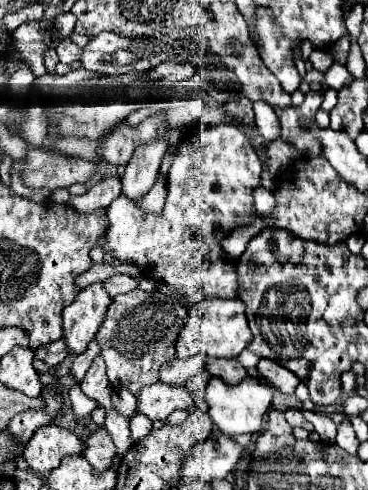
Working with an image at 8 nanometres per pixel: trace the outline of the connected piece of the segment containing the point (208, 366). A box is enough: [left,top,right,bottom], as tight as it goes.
[203,358,247,384]

